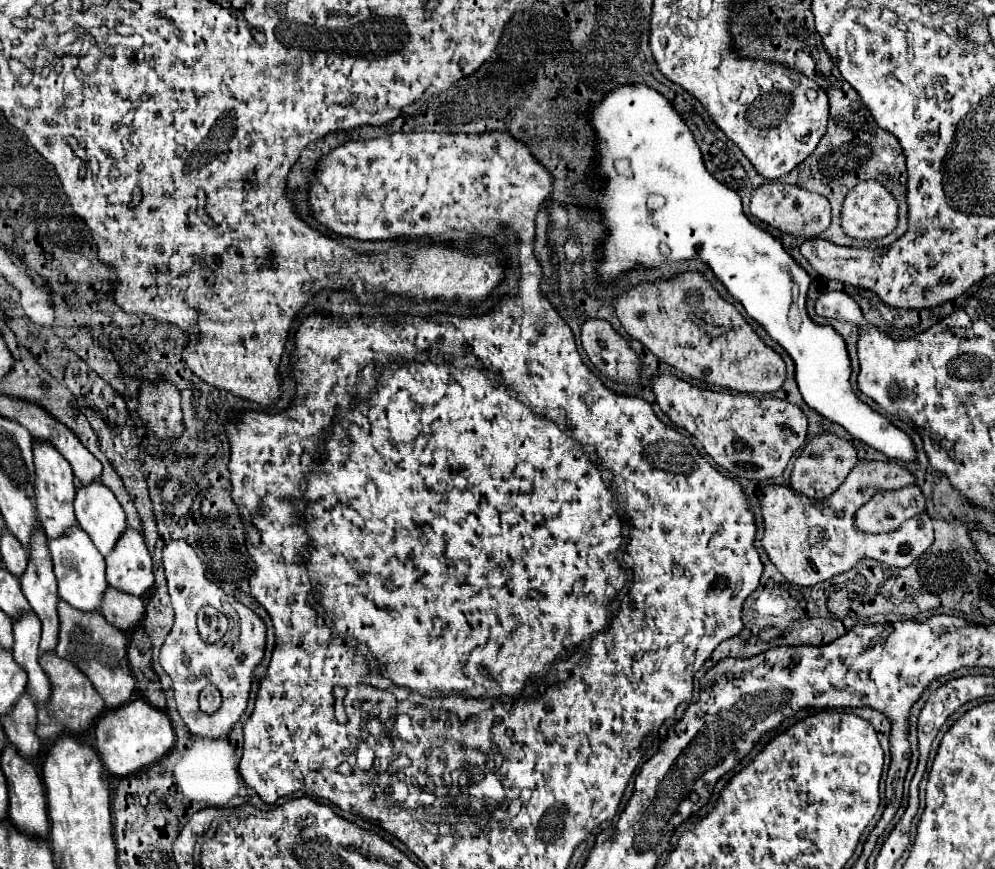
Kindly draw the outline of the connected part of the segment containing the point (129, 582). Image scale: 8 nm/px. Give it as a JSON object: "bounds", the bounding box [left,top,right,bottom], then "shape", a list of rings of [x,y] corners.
{"bounds":[106,527,154,597],"shape":[[[128,527],[116,541],[114,551],[106,557],[106,579],[118,591],[144,597],[154,585],[152,559],[144,545],[142,533]]]}

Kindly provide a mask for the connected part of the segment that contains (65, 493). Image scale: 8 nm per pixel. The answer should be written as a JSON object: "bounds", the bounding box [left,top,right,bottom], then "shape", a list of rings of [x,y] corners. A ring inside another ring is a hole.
{"bounds":[32,441,76,539],"shape":[[[32,441],[32,451],[34,451],[34,467],[36,467],[36,511],[38,519],[46,531],[48,539],[56,539],[58,535],[64,535],[64,531],[72,525],[76,525],[74,517],[74,495],[76,495],[76,485],[74,485],[74,475],[70,469],[70,463],[56,451],[46,441]]]}

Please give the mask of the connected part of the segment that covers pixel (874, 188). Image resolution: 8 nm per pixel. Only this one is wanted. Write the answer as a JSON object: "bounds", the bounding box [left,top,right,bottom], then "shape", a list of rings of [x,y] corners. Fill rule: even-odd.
{"bounds":[842,181,898,239],"shape":[[[878,181],[858,183],[844,199],[842,207],[842,227],[854,239],[882,239],[892,233],[898,221],[898,203],[890,191],[886,191]]]}

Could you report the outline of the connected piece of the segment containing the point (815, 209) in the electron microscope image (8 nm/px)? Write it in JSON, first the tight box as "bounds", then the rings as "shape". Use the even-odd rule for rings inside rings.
{"bounds":[750,181,830,237],"shape":[[[766,181],[754,191],[750,211],[760,221],[780,229],[782,233],[790,233],[794,237],[818,237],[830,225],[830,203],[818,193],[800,189],[796,185],[786,185],[780,181]]]}

